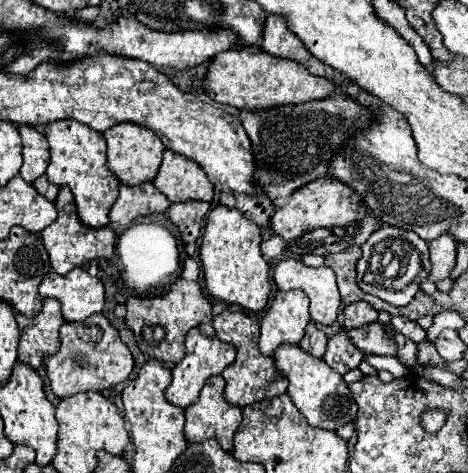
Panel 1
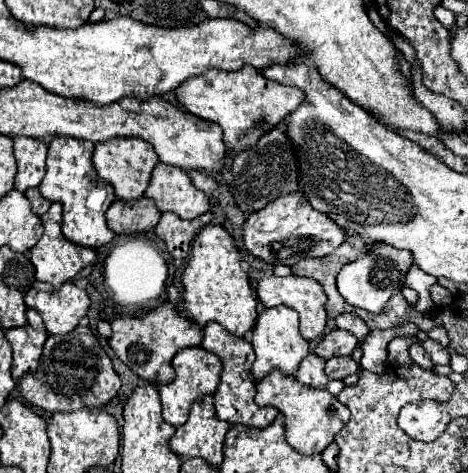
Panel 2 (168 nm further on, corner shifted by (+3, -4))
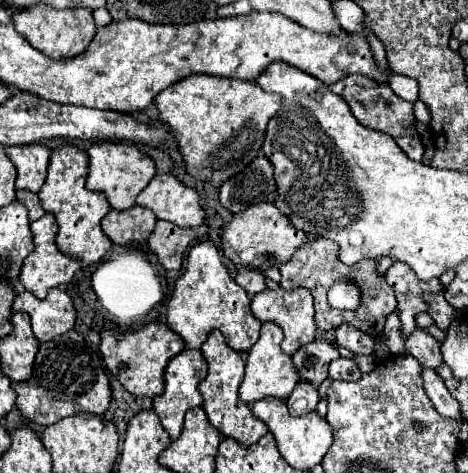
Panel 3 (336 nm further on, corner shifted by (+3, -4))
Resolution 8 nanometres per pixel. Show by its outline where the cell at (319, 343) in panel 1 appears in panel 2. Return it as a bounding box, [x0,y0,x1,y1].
[296,353,328,387]

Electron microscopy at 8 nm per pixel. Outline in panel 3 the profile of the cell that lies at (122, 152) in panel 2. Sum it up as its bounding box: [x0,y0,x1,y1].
[86,141,156,211]

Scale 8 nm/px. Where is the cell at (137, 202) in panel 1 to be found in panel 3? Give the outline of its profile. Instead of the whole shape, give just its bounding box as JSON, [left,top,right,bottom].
[102,205,156,245]

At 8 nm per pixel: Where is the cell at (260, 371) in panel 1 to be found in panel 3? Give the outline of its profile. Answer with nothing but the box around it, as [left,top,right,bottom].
[198,331,268,447]

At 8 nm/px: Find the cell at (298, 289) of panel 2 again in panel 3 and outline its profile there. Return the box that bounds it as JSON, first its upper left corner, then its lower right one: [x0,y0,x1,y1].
[252,289,316,355]

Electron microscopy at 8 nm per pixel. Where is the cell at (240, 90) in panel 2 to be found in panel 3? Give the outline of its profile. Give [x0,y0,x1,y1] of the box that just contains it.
[154,75,280,187]

